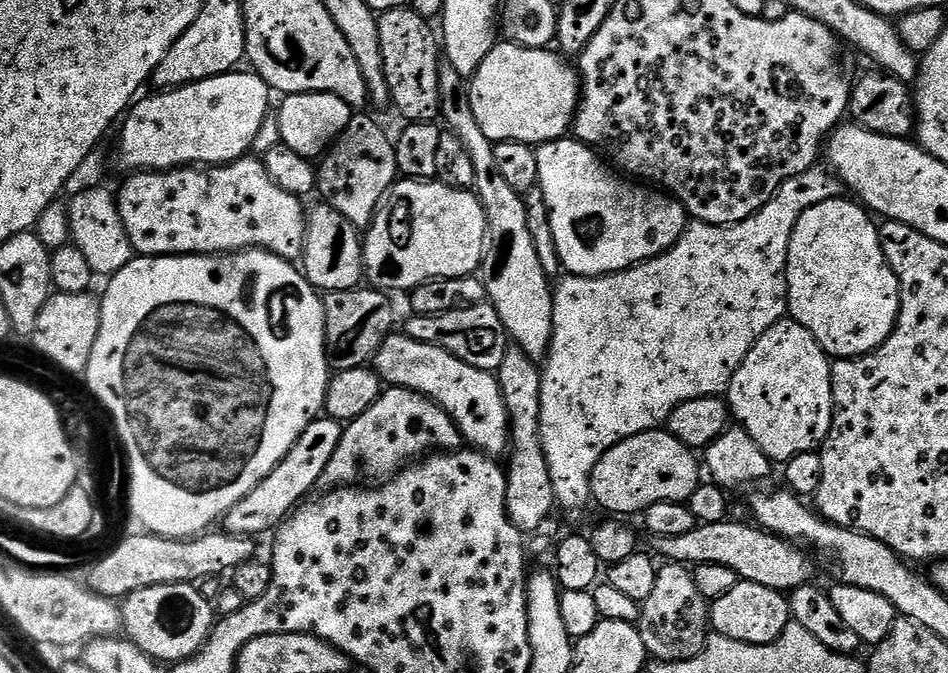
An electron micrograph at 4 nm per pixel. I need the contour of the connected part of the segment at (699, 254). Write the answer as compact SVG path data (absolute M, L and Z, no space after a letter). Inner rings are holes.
M817 166L806 170L806 174L798 174L786 182L782 182L780 189L750 218L746 218L737 224L702 224L699 222L689 223L684 233L678 238L678 242L662 254L650 258L641 264L635 264L621 272L615 272L609 276L574 276L565 275L555 285L552 294L552 346L548 349L548 355L542 364L540 381L540 441L542 450L546 454L546 466L550 470L550 482L554 486L554 498L557 505L564 508L584 508L590 504L592 494L592 471L594 466L618 442L626 438L634 438L634 434L657 431L661 426L667 425L670 414L682 402L690 402L694 398L706 398L707 396L720 396L727 393L728 384L734 378L738 366L750 354L754 342L770 330L779 320L788 316L788 277L785 275L788 262L788 247L790 246L790 234L794 226L798 226L798 218L810 210L810 206L818 206L827 200L837 199L841 195L842 185L831 171Z

